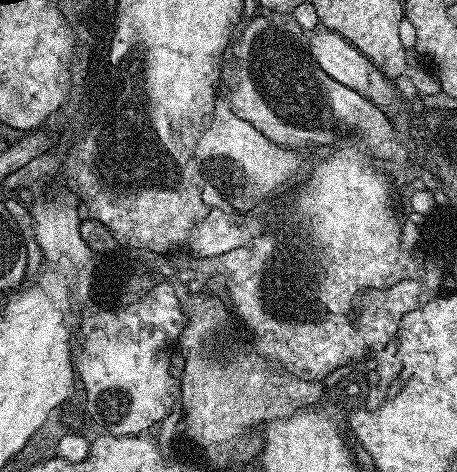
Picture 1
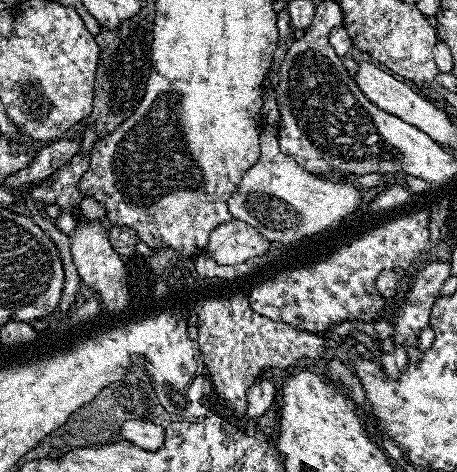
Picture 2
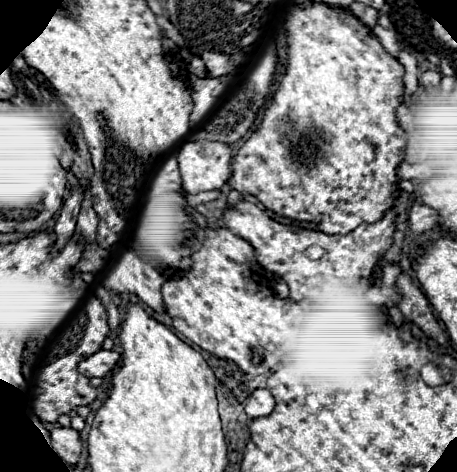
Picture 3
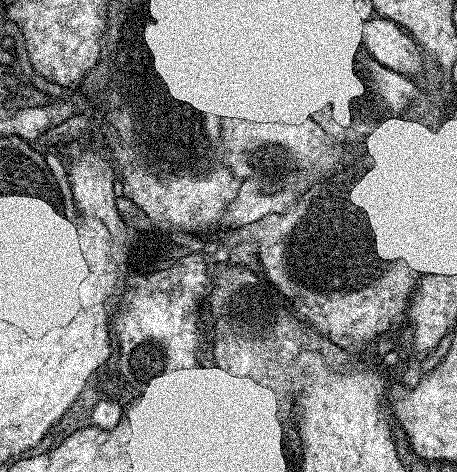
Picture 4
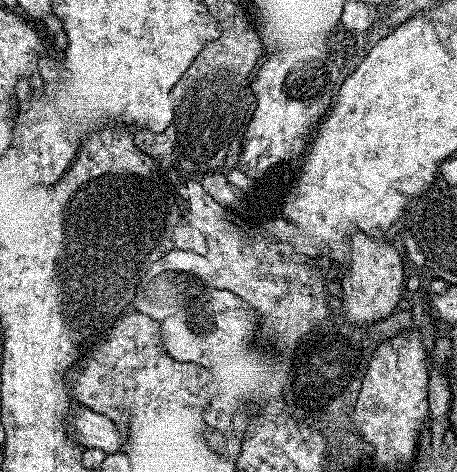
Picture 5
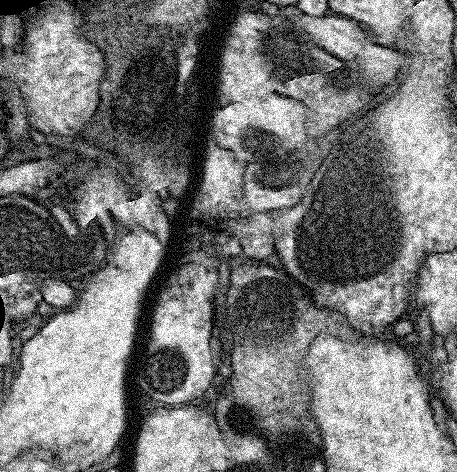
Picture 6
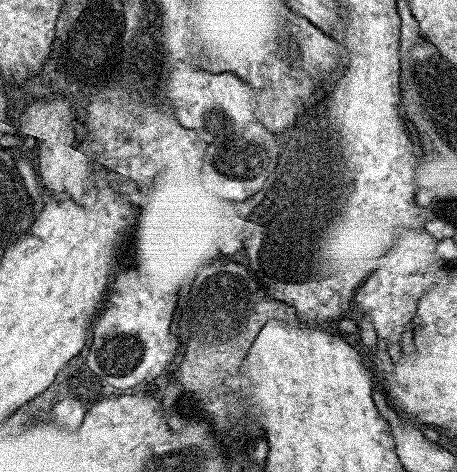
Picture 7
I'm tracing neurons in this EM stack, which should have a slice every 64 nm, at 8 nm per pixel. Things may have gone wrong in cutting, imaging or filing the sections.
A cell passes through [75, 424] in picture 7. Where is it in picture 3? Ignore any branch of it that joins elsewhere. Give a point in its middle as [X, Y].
[263, 402]

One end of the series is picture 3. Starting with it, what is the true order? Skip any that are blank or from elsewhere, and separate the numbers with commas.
3, 2, 1, 4, 6, 7, 5

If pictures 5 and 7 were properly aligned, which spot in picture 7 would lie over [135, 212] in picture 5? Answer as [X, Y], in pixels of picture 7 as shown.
[293, 249]

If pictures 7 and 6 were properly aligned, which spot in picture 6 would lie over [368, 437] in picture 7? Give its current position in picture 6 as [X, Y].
[427, 444]

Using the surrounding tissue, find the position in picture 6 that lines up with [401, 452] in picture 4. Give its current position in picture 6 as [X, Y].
[439, 423]

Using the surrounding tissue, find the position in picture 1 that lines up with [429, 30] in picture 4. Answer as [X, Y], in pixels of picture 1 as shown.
[375, 44]

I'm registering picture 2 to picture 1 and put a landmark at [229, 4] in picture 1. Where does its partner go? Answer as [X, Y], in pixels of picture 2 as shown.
[263, 32]

